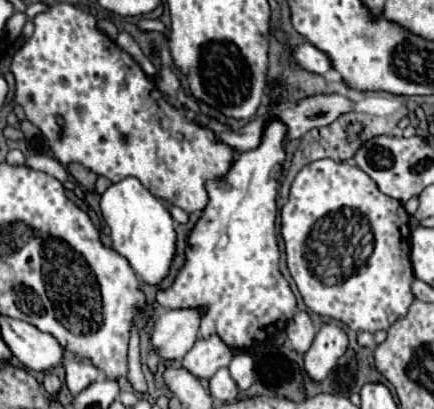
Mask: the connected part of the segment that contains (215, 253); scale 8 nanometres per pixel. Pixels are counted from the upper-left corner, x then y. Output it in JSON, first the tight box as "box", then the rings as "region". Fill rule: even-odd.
{"box":[156,119,296,349],"region":[[[278,119],[266,125],[262,143],[254,151],[244,151],[232,163],[226,179],[216,183],[206,183],[210,203],[206,205],[202,217],[198,219],[194,231],[190,233],[190,251],[186,251],[186,265],[180,269],[174,285],[168,291],[158,291],[156,301],[164,307],[182,309],[182,307],[204,307],[206,315],[202,317],[200,337],[220,335],[226,339],[226,345],[232,349],[248,349],[264,343],[268,339],[268,327],[274,331],[284,331],[290,315],[296,311],[296,297],[290,291],[288,281],[278,271],[278,243],[276,243],[276,189],[278,177],[284,163],[284,135],[286,125]]]}

